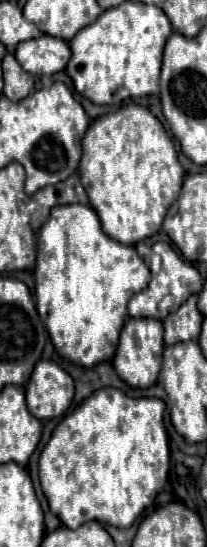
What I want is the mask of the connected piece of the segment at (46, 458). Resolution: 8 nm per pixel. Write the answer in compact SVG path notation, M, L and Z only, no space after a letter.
M100 388L54 428L50 442L40 454L40 484L50 510L66 528L76 530L88 520L128 528L148 506L154 504L158 492L169 481L170 448L162 422L164 408L166 404L158 398L128 398L118 388Z

